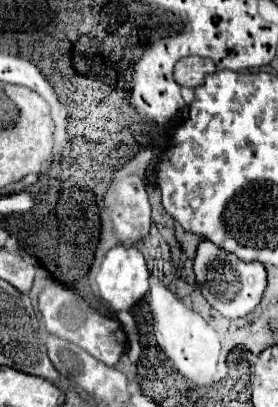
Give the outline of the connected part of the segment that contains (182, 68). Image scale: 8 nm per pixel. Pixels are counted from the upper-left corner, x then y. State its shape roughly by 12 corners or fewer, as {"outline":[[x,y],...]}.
{"outline":[[186,56],[174,66],[180,86],[198,88],[216,72],[210,58]]}

